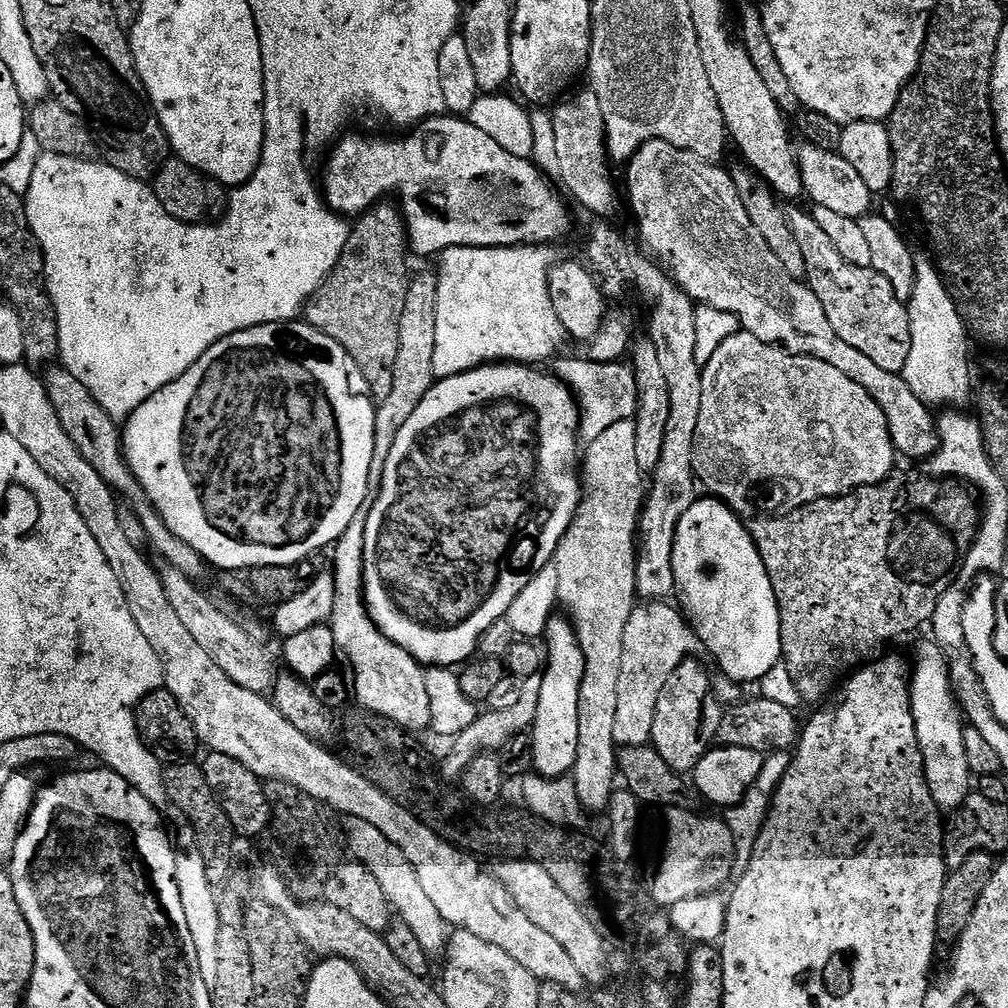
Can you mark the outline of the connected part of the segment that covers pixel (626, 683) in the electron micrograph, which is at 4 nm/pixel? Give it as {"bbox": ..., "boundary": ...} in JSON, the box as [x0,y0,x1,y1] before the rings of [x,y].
{"bbox":[614,602,702,748],"boundary":[[[644,602],[630,614],[630,622],[626,622],[626,634],[622,634],[622,675],[618,678],[618,711],[614,718],[614,742],[620,748],[626,746],[642,746],[652,738],[654,726],[654,710],[658,706],[658,694],[662,694],[662,686],[670,679],[670,674],[678,670],[682,661],[701,655],[702,645],[696,631],[688,623],[683,611],[668,602]]]}

